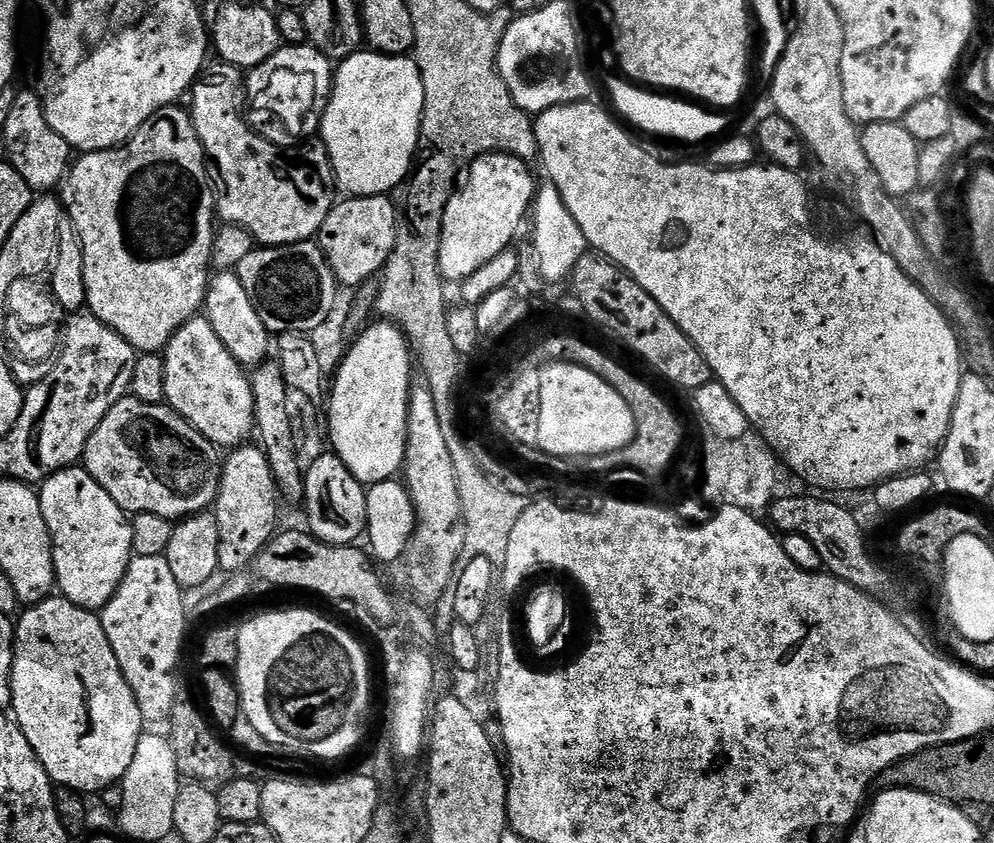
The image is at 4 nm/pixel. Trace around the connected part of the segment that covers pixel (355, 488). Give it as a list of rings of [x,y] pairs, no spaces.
[[[328,450],[311,465],[307,465],[304,473],[304,498],[302,509],[308,515],[307,531],[321,540],[323,544],[333,544],[335,548],[347,548],[357,543],[356,539],[365,535],[368,527],[366,514],[365,485],[361,484],[354,474],[338,458],[336,453]]]

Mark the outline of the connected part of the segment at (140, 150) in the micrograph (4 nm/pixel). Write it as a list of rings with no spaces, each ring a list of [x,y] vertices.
[[[180,106],[160,108],[129,140],[119,148],[102,150],[101,152],[85,152],[71,165],[70,171],[62,185],[62,203],[68,210],[68,217],[76,227],[76,237],[80,240],[80,249],[84,255],[84,295],[86,308],[105,323],[111,330],[116,331],[136,349],[137,353],[163,353],[170,338],[186,321],[193,319],[205,307],[208,284],[210,279],[210,265],[212,262],[212,237],[214,223],[218,213],[216,210],[216,196],[214,188],[208,185],[209,165],[206,163],[204,147],[194,130],[194,122],[187,111]]]

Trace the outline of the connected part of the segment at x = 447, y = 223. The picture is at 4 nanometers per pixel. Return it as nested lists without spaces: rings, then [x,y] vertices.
[[[492,152],[468,164],[464,185],[453,191],[442,218],[440,272],[445,281],[464,281],[511,245],[508,243],[515,238],[520,223],[525,223],[536,198],[538,184],[532,181],[528,168],[525,161],[504,152]]]

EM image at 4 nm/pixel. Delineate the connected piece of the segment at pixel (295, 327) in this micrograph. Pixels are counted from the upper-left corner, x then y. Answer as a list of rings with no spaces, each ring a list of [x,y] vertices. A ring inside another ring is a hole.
[[[312,240],[284,244],[280,248],[257,247],[246,254],[238,273],[258,317],[272,334],[319,333],[338,297],[336,275],[319,243]]]

